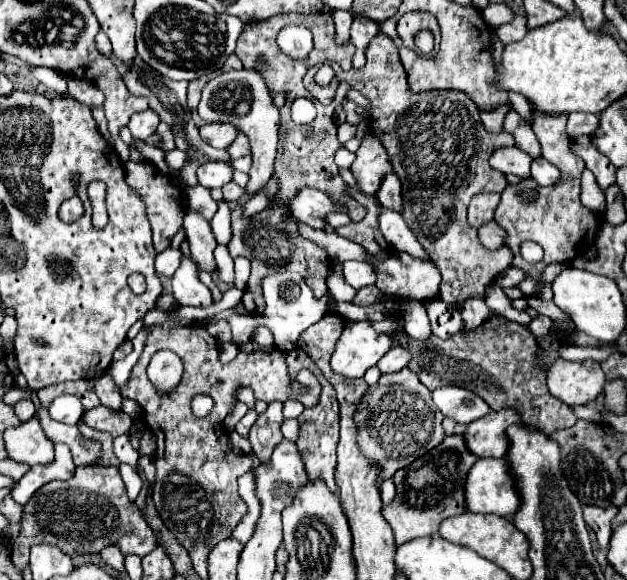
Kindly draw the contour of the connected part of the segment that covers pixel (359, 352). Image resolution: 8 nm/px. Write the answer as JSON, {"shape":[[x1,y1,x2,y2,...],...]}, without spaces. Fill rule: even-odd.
{"shape":[[366,320,352,322,336,342,330,366,344,378,362,378,392,346,388,334,378,334]]}

